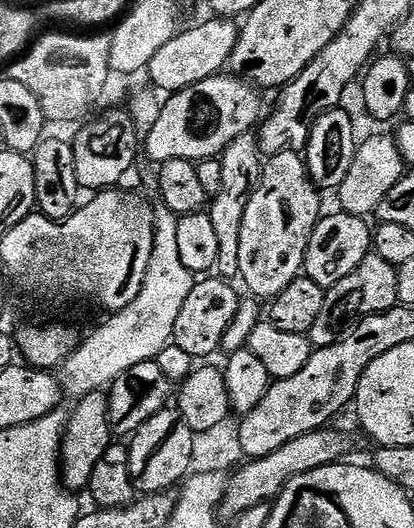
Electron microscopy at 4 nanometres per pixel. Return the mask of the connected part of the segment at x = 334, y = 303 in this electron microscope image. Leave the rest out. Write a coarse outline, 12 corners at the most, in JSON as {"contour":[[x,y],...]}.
{"contour":[[373,251],[326,290],[308,334],[334,345],[398,304],[398,270]]}

